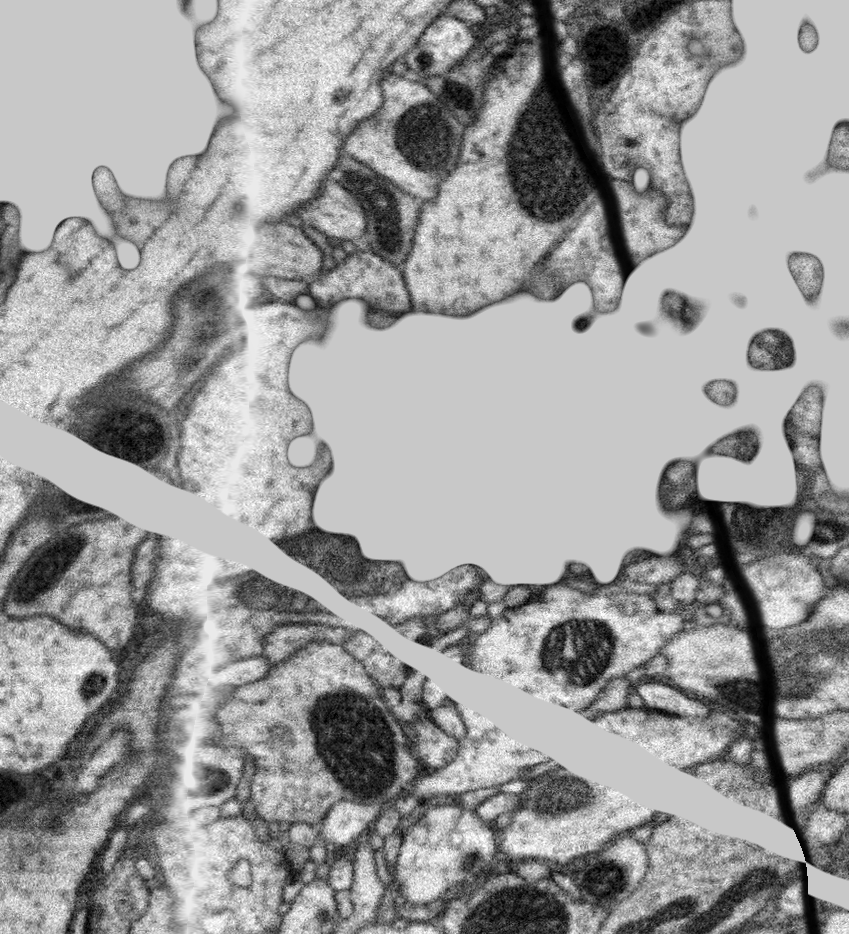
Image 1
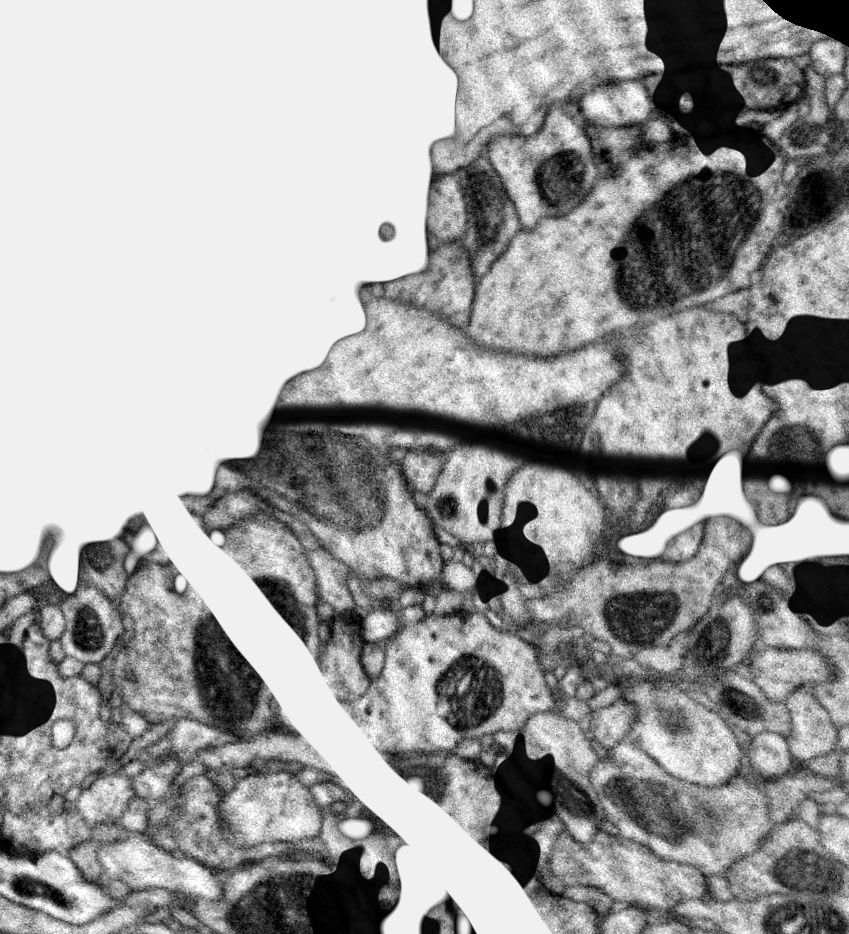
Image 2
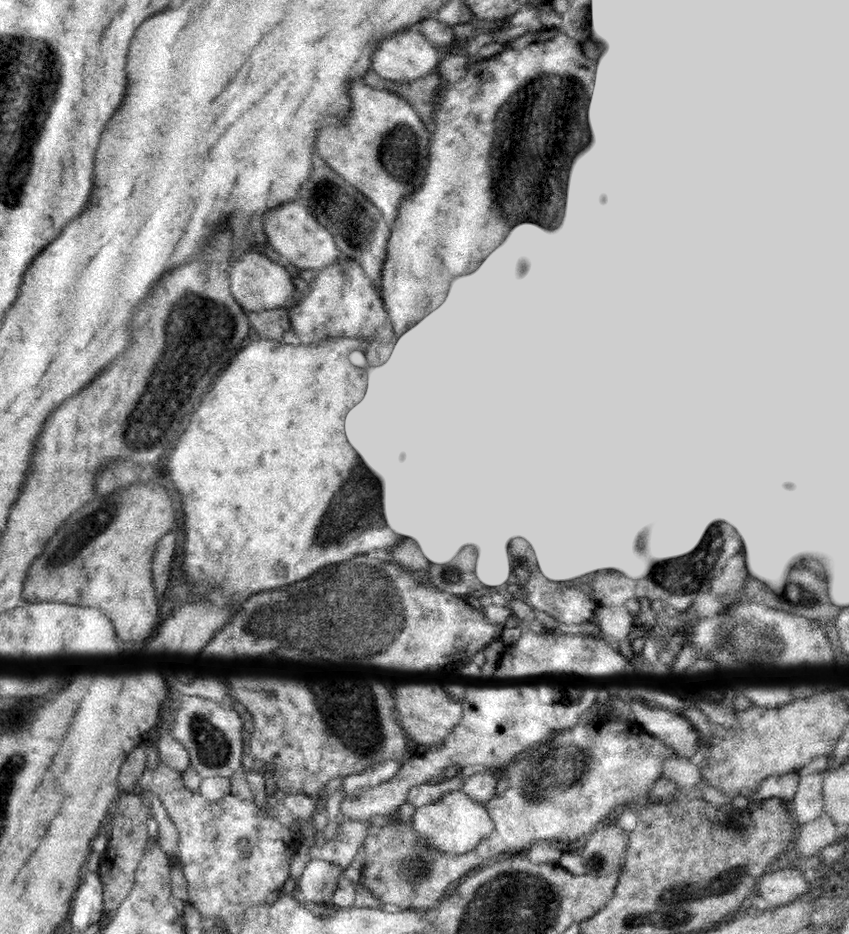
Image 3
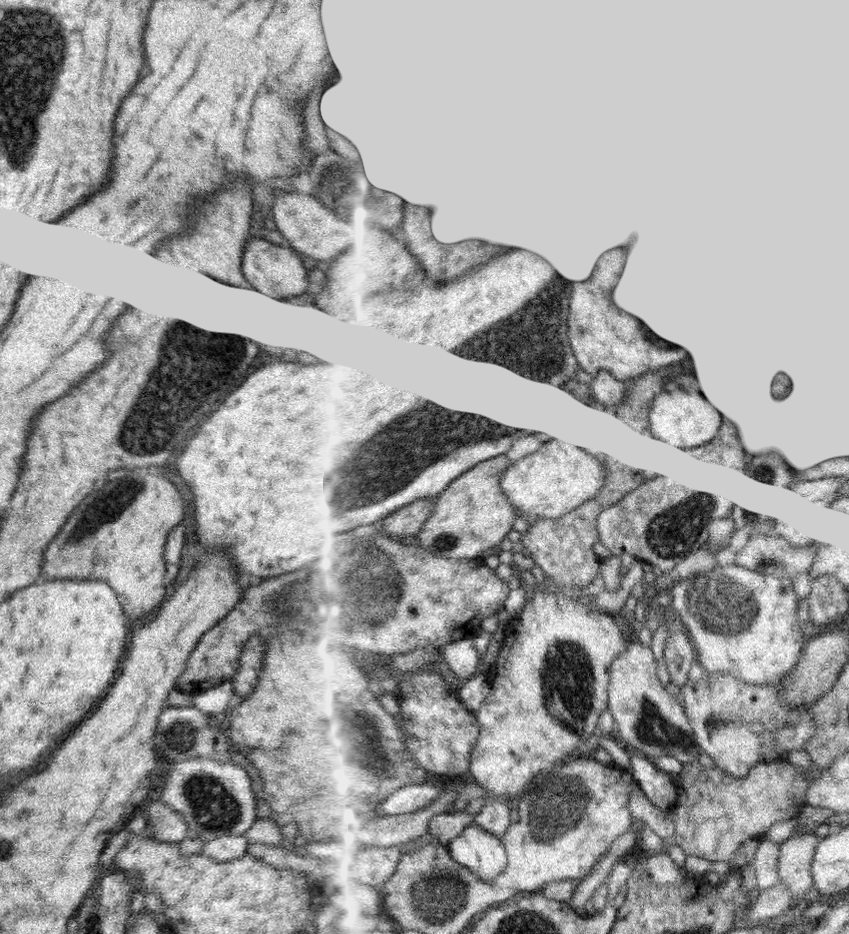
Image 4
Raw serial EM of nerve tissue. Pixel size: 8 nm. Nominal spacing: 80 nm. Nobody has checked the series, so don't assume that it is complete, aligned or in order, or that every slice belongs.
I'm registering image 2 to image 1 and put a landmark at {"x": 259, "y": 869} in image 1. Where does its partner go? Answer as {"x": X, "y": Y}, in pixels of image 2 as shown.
{"x": 79, "y": 741}

